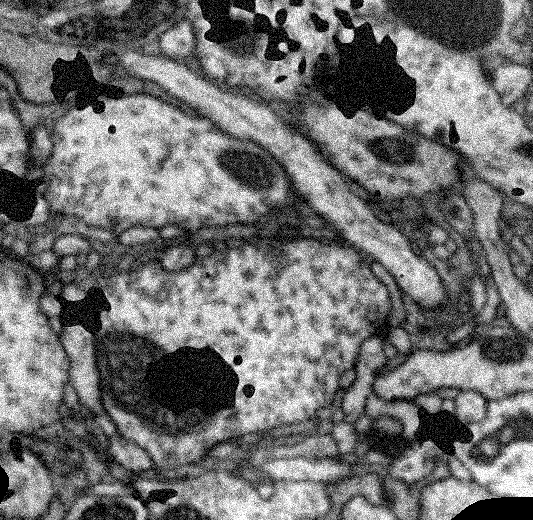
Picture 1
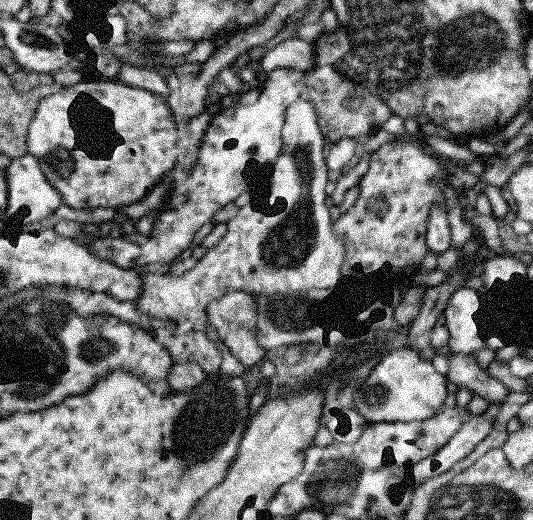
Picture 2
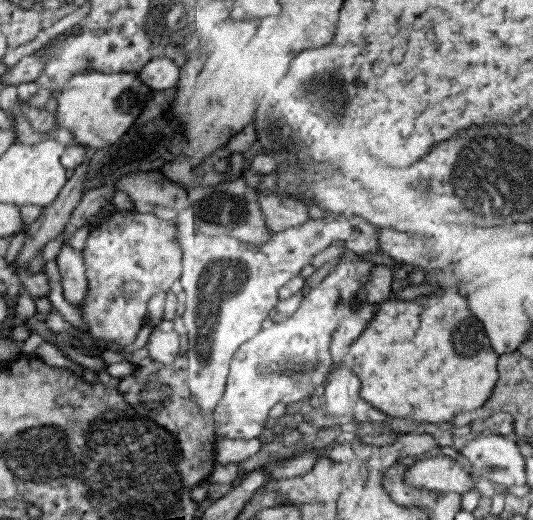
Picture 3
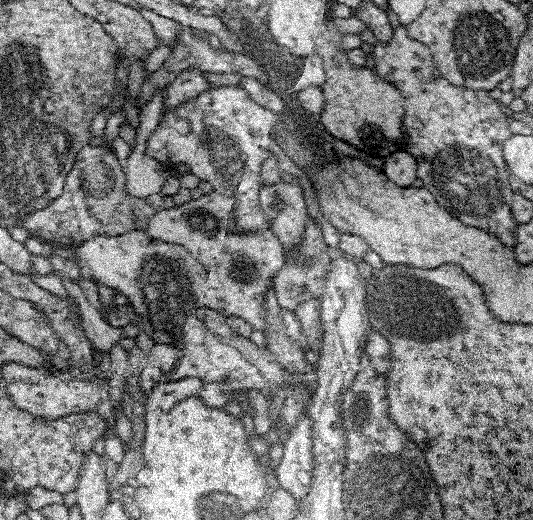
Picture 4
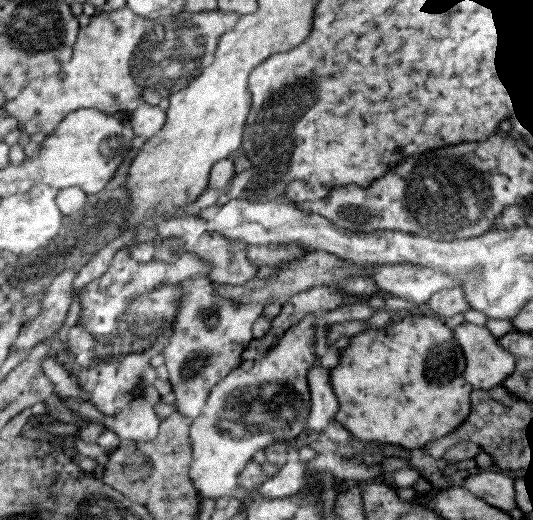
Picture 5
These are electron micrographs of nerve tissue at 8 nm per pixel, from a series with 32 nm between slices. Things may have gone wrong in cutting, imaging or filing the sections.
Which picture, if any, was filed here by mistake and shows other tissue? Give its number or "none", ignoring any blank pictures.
1

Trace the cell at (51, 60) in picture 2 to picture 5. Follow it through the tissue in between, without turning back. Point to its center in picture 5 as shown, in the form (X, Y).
(494, 487)

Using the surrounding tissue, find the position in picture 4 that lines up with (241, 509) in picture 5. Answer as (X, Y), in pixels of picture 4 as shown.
(66, 288)

